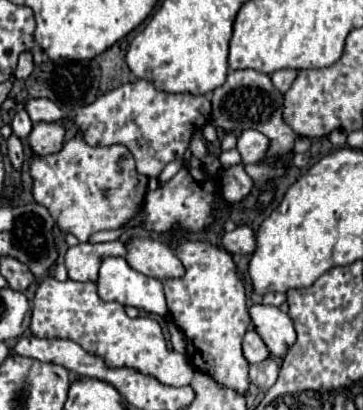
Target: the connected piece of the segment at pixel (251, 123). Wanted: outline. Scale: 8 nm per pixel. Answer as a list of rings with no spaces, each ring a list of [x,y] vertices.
[[[230,70],[226,82],[212,94],[210,124],[234,134],[246,128],[260,130],[270,138],[270,156],[284,156],[292,152],[298,134],[282,120],[282,100],[282,92],[272,86],[268,74],[256,70]]]

